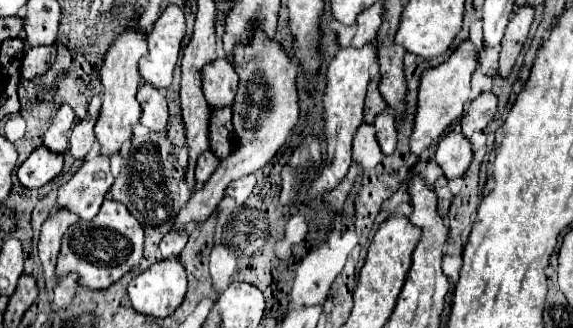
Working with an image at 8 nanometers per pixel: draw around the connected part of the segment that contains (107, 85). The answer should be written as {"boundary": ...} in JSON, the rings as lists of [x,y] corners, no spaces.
{"boundary":[[[130,27],[126,33],[116,37],[116,41],[110,45],[104,65],[100,69],[102,85],[104,85],[104,101],[102,101],[102,111],[96,121],[94,133],[100,143],[100,153],[106,157],[112,157],[120,153],[122,145],[132,139],[132,127],[140,121],[142,107],[136,101],[136,91],[140,85],[140,73],[138,73],[138,61],[148,53],[146,49],[146,37],[138,37],[134,29]]]}

